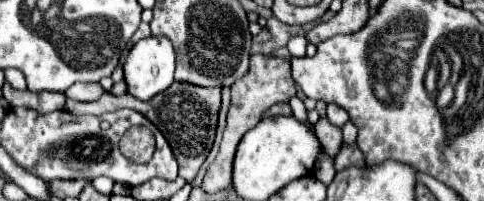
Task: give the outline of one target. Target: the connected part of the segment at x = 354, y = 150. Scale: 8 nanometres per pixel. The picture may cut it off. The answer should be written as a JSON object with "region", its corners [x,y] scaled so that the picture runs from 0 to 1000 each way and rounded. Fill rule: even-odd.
{"region":[[[709,711],[700,771],[692,771],[692,841],[696,851],[705,851],[705,841],[713,841],[721,821],[750,821],[750,811],[754,811],[750,761],[742,751],[742,731],[733,711],[725,711],[725,721]]]}

